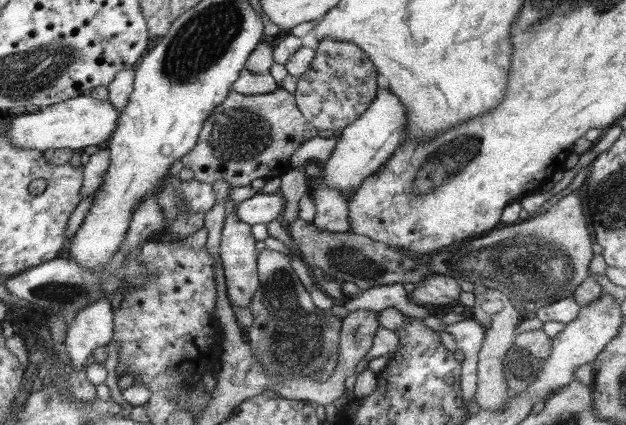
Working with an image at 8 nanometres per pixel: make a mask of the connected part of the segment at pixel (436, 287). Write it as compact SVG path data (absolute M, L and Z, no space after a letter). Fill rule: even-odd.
M433 274L422 284L417 285L412 293L409 293L411 295L410 303L424 307L426 304L448 305L454 299L459 299L460 293L463 292L459 284L460 281L452 277Z

